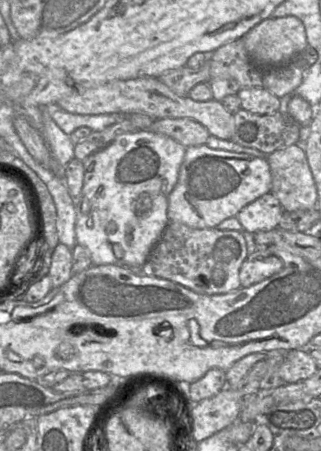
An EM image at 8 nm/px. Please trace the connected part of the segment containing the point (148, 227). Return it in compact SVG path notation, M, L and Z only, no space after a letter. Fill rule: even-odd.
M150 129L135 130L119 135L105 148L83 161L83 188L75 199L75 235L77 244L89 250L93 265L117 264L141 272L170 222L167 214L168 198L177 183L185 153L186 147L169 136Z

